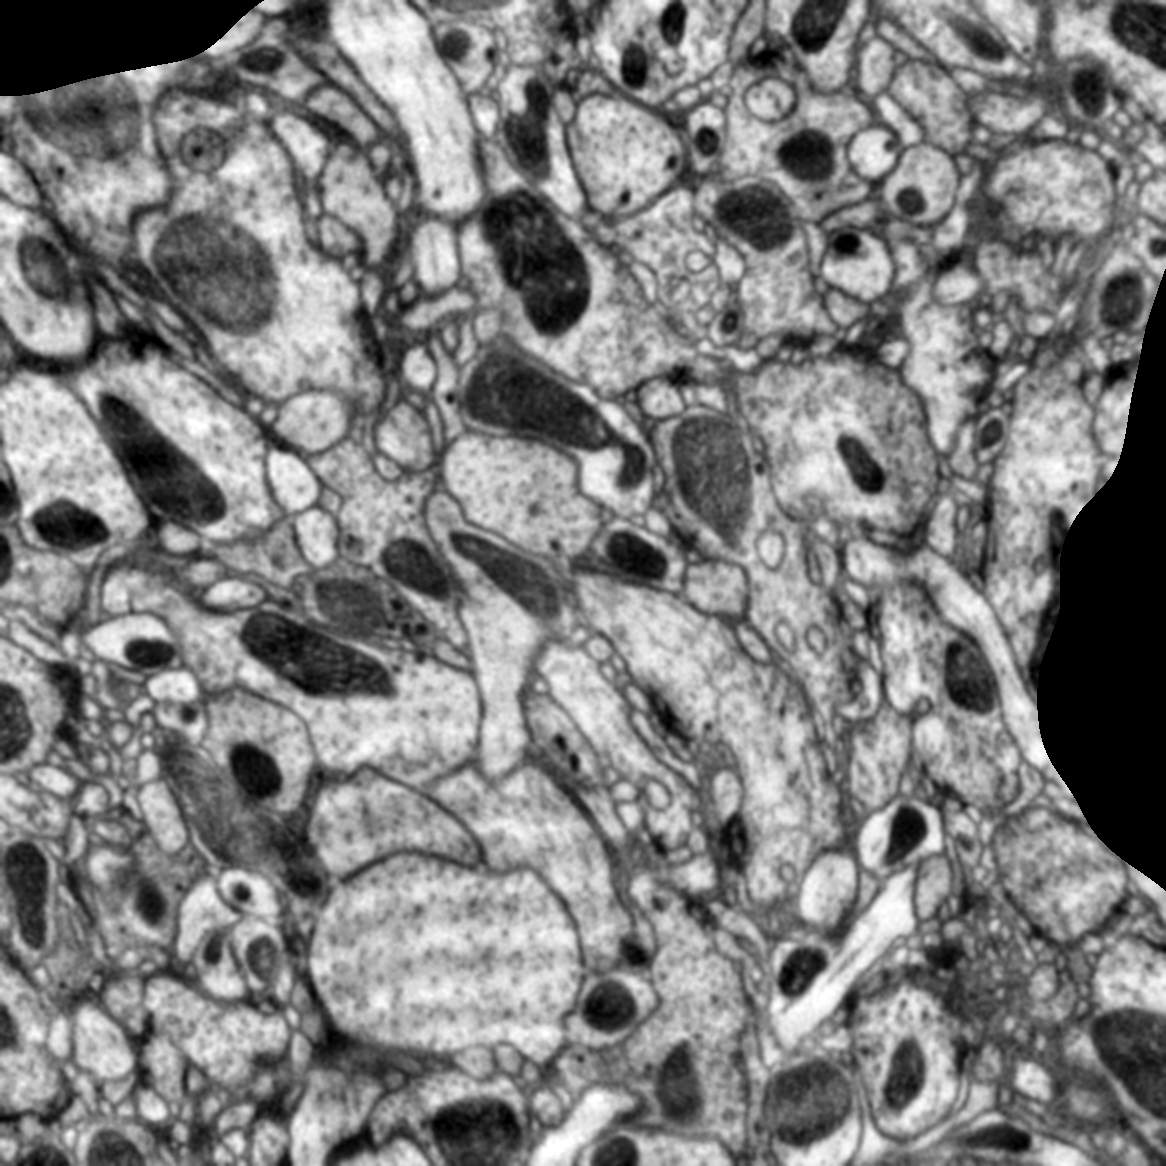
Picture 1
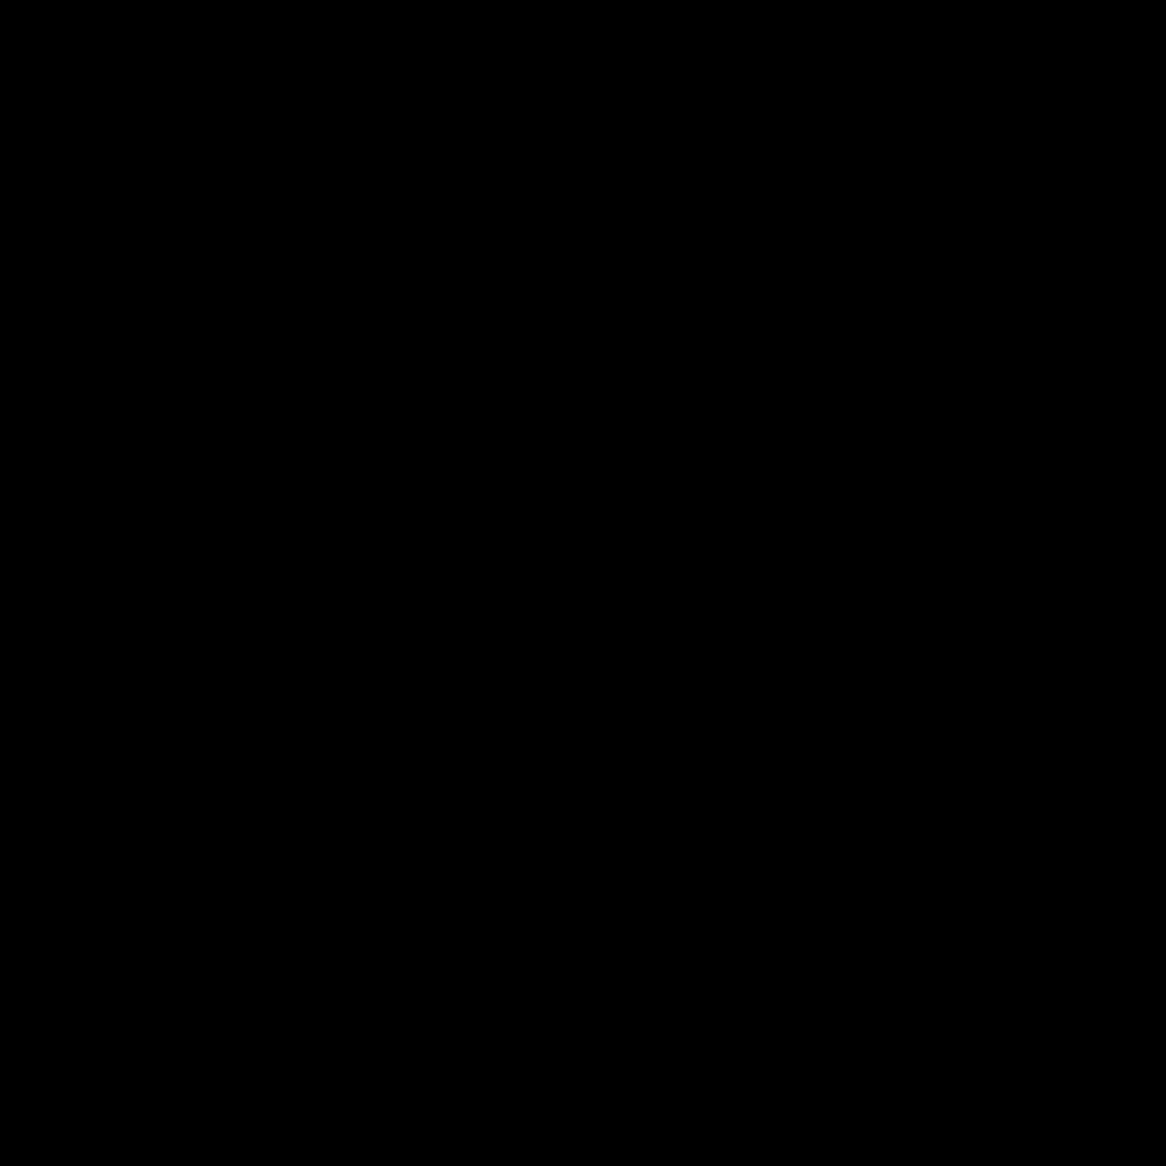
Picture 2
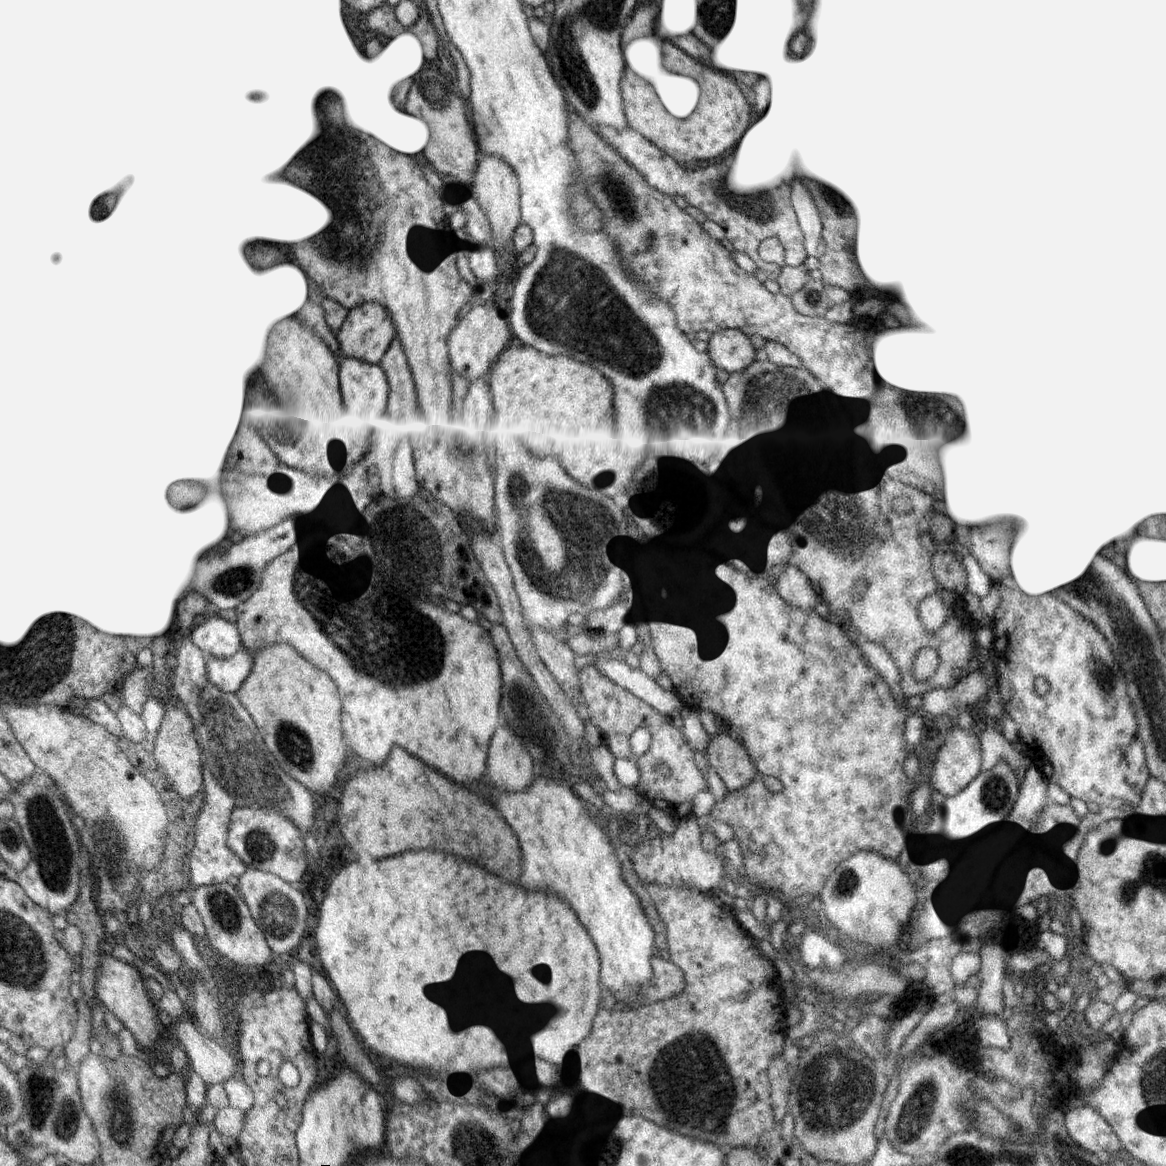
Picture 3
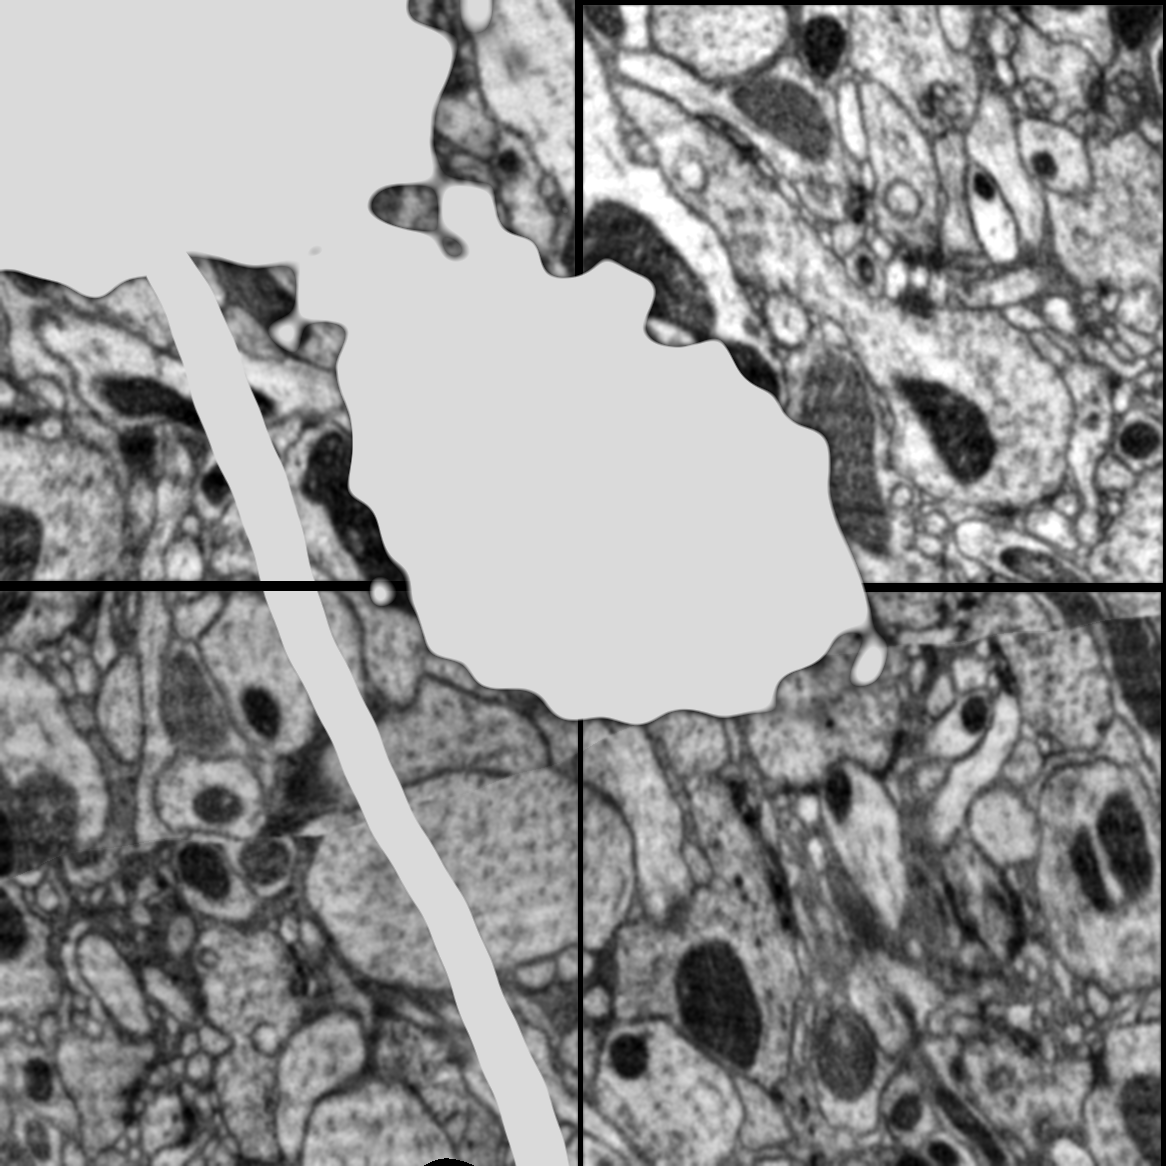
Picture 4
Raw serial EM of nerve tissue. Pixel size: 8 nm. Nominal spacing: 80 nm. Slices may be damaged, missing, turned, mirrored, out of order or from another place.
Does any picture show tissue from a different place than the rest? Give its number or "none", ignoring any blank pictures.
none

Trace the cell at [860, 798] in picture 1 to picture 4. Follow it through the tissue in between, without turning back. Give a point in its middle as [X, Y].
[941, 696]

